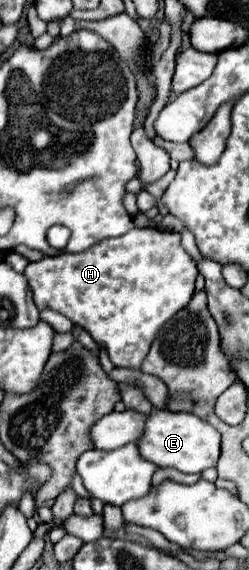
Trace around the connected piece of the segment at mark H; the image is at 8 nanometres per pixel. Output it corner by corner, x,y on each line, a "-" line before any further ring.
133,228
79,254
43,256
39,262
29,262
23,274
37,308
49,306
83,326
93,340
105,344
115,366
139,369
155,332
191,300
197,272
195,262
181,246
181,234

